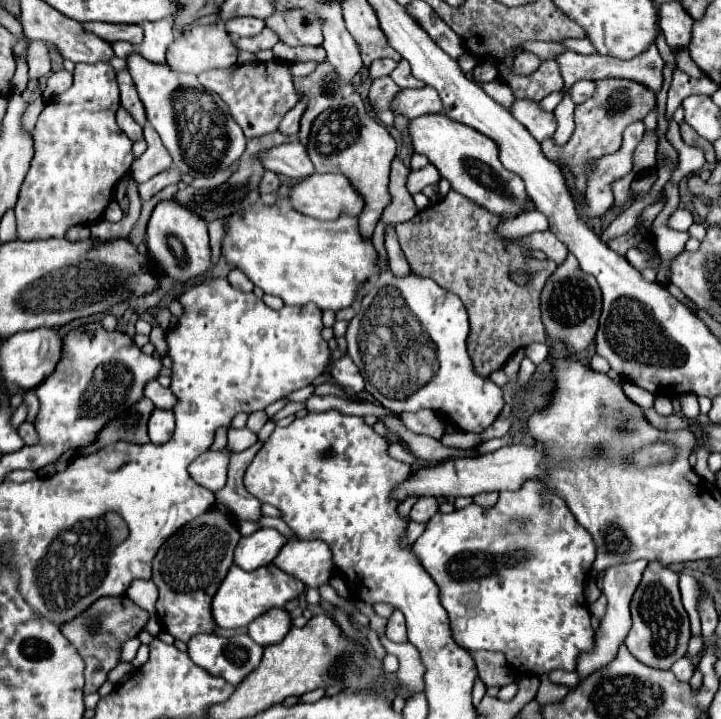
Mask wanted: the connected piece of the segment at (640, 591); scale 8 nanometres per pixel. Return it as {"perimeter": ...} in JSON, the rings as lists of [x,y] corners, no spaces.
{"perimeter":[[[650,561],[632,597],[630,611],[632,611],[632,627],[624,643],[638,661],[656,669],[670,669],[674,661],[686,655],[688,639],[692,633],[688,613],[684,611],[680,601],[676,571],[672,571],[666,565],[658,565],[658,561]]]}

